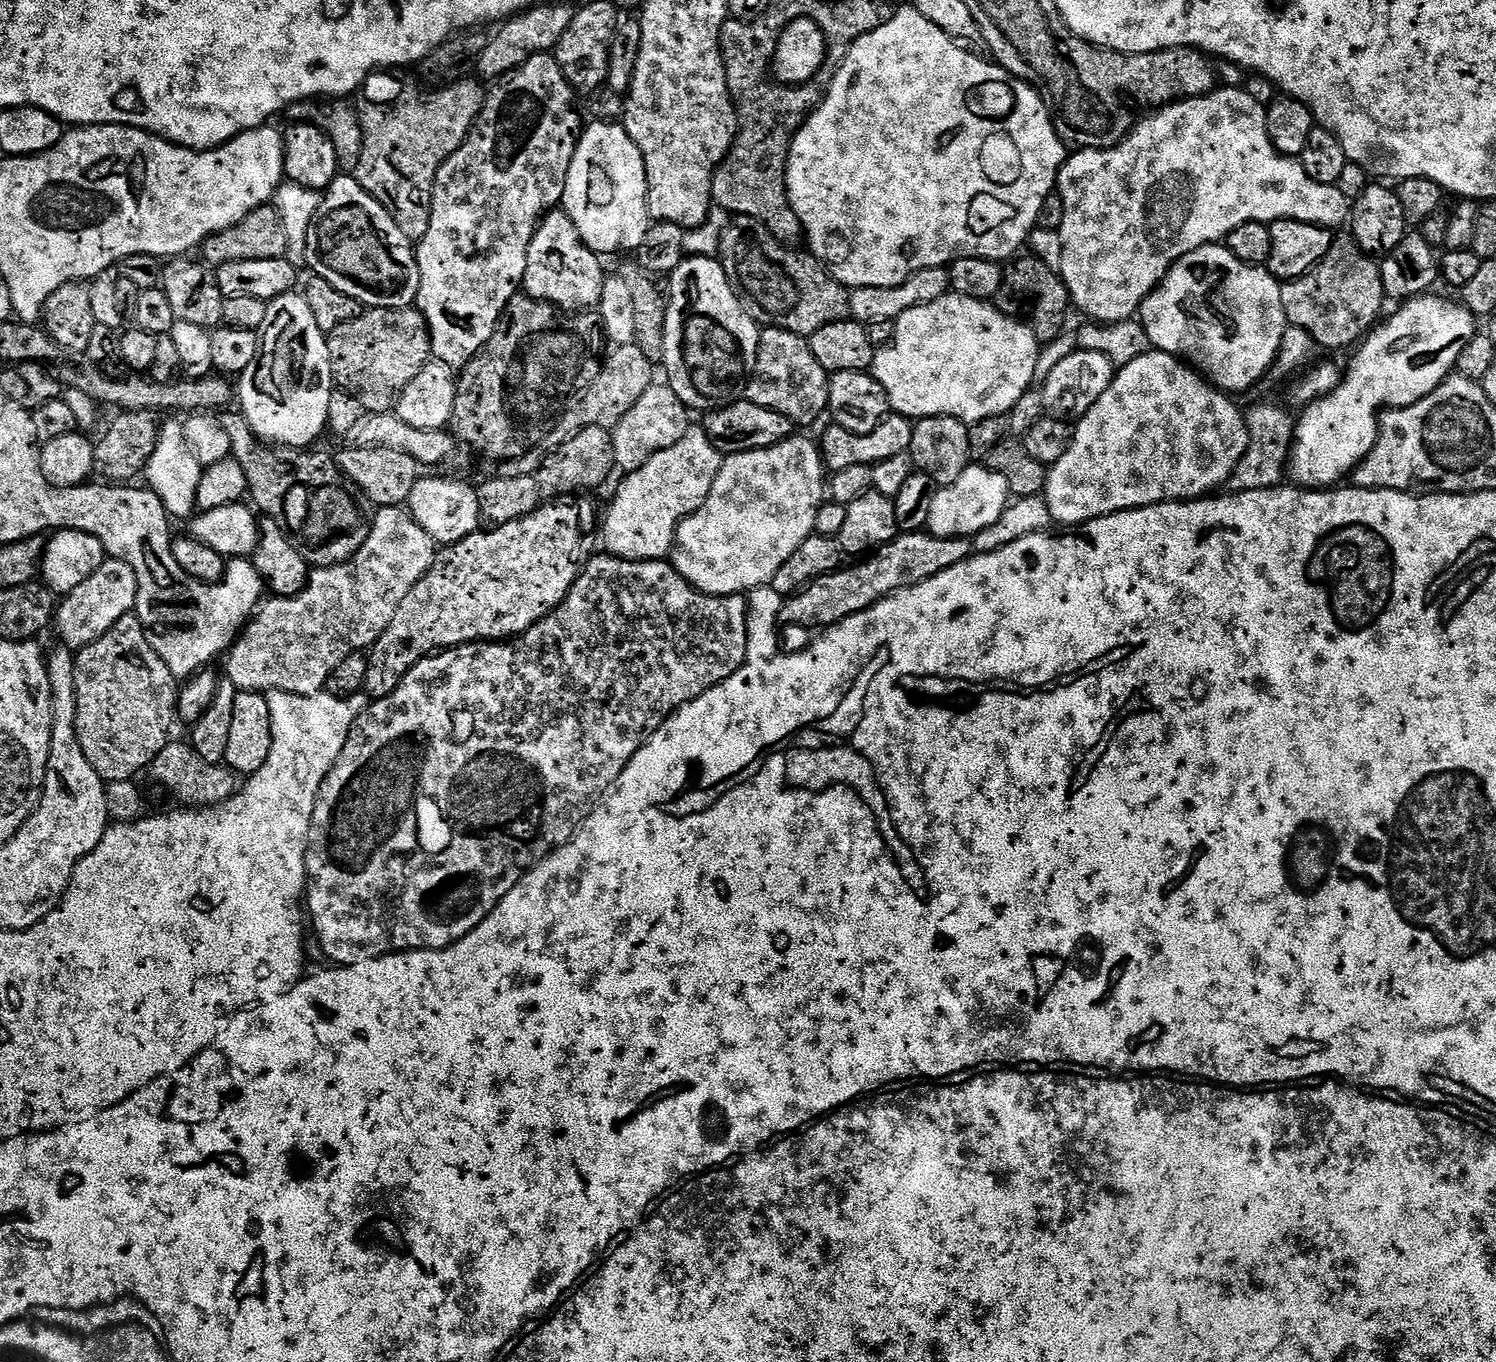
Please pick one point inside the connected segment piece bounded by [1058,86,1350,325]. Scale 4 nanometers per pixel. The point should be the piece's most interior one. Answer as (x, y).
(1193, 171)

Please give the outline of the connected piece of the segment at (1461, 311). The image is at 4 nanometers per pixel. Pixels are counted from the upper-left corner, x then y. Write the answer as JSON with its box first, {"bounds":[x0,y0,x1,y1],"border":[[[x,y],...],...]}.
{"bounds":[1290,294,1478,490],"border":[[[1425,294],[1403,301],[1397,307],[1400,309],[1388,321],[1385,319],[1379,326],[1373,327],[1355,349],[1356,357],[1349,362],[1348,372],[1346,368],[1339,386],[1330,394],[1312,401],[1301,411],[1304,413],[1299,413],[1290,457],[1290,476],[1296,479],[1293,481],[1297,485],[1308,490],[1328,490],[1339,485],[1343,476],[1344,479],[1351,477],[1352,471],[1368,457],[1370,450],[1374,450],[1380,433],[1380,418],[1385,409],[1405,408],[1418,402],[1453,375],[1458,354],[1462,354],[1470,338],[1478,335],[1478,320],[1459,303],[1451,304],[1436,295]]]}

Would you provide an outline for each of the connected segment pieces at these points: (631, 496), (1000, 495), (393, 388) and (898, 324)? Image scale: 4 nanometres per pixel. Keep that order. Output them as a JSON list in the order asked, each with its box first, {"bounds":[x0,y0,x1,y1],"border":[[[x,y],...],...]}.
[{"bounds":[602,427,724,560],"border":[[[689,427],[687,434],[670,450],[662,450],[646,462],[638,470],[627,473],[623,477],[624,481],[616,488],[616,493],[612,496],[612,505],[608,508],[608,513],[602,516],[602,544],[609,553],[620,556],[623,560],[664,560],[672,551],[672,546],[676,542],[676,531],[678,526],[710,494],[710,486],[714,486],[714,478],[718,478],[718,470],[722,466],[724,456],[710,442],[710,438],[704,433],[703,427]]]},{"bounds":[927,466,1010,538],"border":[[[970,466],[953,484],[943,485],[930,502],[927,531],[934,536],[975,538],[988,527],[996,527],[1010,505],[1006,478],[986,466]]]},{"bounds":[328,308,432,413],"border":[[[369,308],[328,336],[333,381],[362,402],[365,413],[392,412],[400,395],[432,356],[428,324],[419,308]]]},{"bounds":[870,294,1040,426],"border":[[[949,294],[938,298],[934,302],[930,302],[926,306],[914,306],[910,310],[906,310],[894,322],[896,328],[892,332],[892,341],[885,348],[881,347],[876,353],[874,362],[870,369],[871,375],[876,377],[876,381],[884,387],[888,395],[888,402],[893,413],[901,412],[904,416],[912,416],[911,418],[923,418],[926,416],[953,416],[964,421],[965,424],[971,426],[980,420],[985,420],[991,416],[1002,416],[1012,411],[1012,407],[1024,394],[1033,387],[1032,379],[1036,376],[1036,367],[1040,364],[1040,344],[1038,333],[1032,329],[1023,319],[1015,320],[1012,316],[1007,316],[1004,312],[996,309],[995,303],[979,300],[978,298],[966,298]]]}]

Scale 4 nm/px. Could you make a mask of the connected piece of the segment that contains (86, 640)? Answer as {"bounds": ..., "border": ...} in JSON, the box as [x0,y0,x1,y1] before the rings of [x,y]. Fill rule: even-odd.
{"bounds":[54,558,138,650],"border":[[[106,558],[82,586],[67,593],[59,601],[54,613],[54,629],[60,635],[59,643],[65,648],[79,650],[92,644],[99,636],[105,636],[118,622],[118,618],[129,615],[136,607],[138,594],[138,578],[134,570],[121,560]]]}

